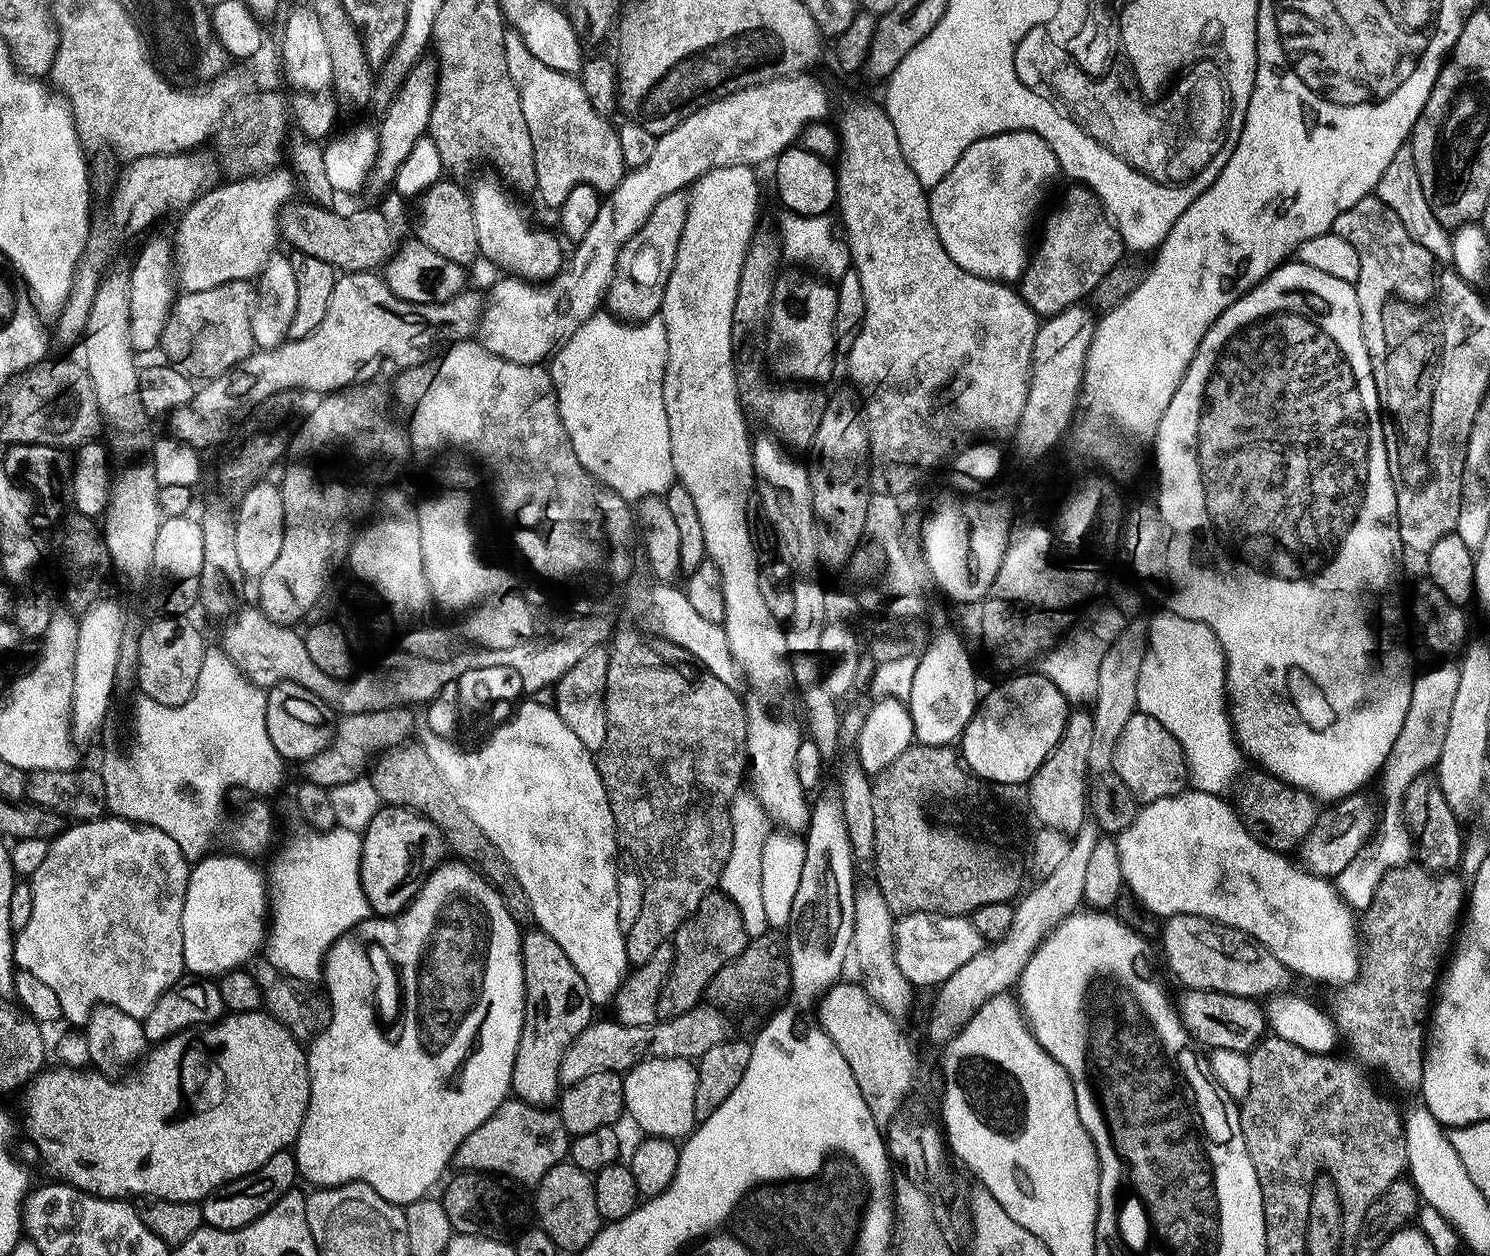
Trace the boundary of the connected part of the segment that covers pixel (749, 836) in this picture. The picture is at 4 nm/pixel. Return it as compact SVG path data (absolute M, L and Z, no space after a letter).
M741 790L732 799L732 849L718 873L718 888L729 896L741 914L744 928L749 937L767 931L768 919L766 906L762 906L762 888L760 886L760 863L762 862L762 846L770 831L768 815L760 805L755 791Z

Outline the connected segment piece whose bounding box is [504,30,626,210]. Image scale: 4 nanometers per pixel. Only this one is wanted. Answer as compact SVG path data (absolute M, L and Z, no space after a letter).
M508 30L504 33L504 54L508 73L522 104L522 118L526 120L526 130L530 132L530 142L534 152L534 170L536 171L535 195L540 195L540 200L552 210L559 209L565 202L566 196L579 184L596 188L600 194L612 192L622 182L626 171L622 158L622 148L619 146L617 129L605 117L599 116L586 98L586 90L579 86L577 77L567 72L550 70L522 42L517 32Z

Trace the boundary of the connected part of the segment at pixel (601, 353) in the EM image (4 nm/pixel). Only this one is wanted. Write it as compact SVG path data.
M600 310L582 322L572 337L557 347L550 360L558 414L578 462L582 462L597 482L629 502L640 501L644 496L663 497L676 480L670 450L670 422L662 402L667 357L666 330L659 315L639 322L625 322Z

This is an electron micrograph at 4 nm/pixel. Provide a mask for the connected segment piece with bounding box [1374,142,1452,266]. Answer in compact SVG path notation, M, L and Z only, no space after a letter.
M1404 143L1394 152L1394 157L1383 171L1382 178L1376 184L1374 192L1382 202L1386 202L1394 210L1394 214L1401 219L1406 234L1409 234L1418 246L1422 246L1424 250L1430 250L1432 256L1436 257L1441 265L1451 265L1452 237L1449 229L1444 228L1442 222L1438 222L1434 217L1434 212L1430 204L1426 202L1425 194L1422 193L1421 179L1418 178L1417 166L1414 164L1411 143Z

